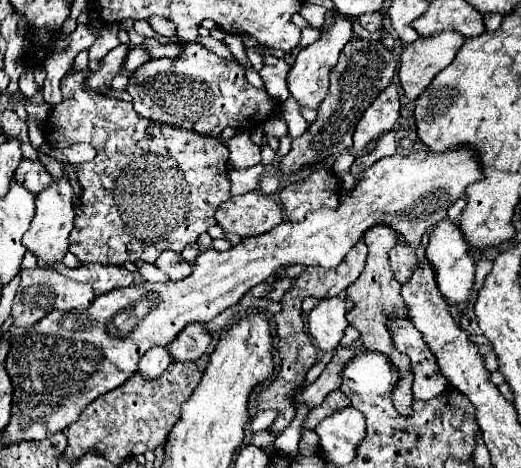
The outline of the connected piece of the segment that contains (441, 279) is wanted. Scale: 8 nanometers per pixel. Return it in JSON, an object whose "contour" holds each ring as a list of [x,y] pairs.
{"contour":[[[443,219],[433,227],[433,231],[429,235],[427,257],[429,257],[429,263],[433,265],[435,281],[437,281],[439,291],[445,297],[449,297],[455,303],[455,307],[463,313],[467,309],[467,299],[469,299],[469,293],[471,293],[471,287],[473,287],[475,259],[469,253],[469,247],[467,247],[467,243],[463,239],[461,229],[451,219]]]}

